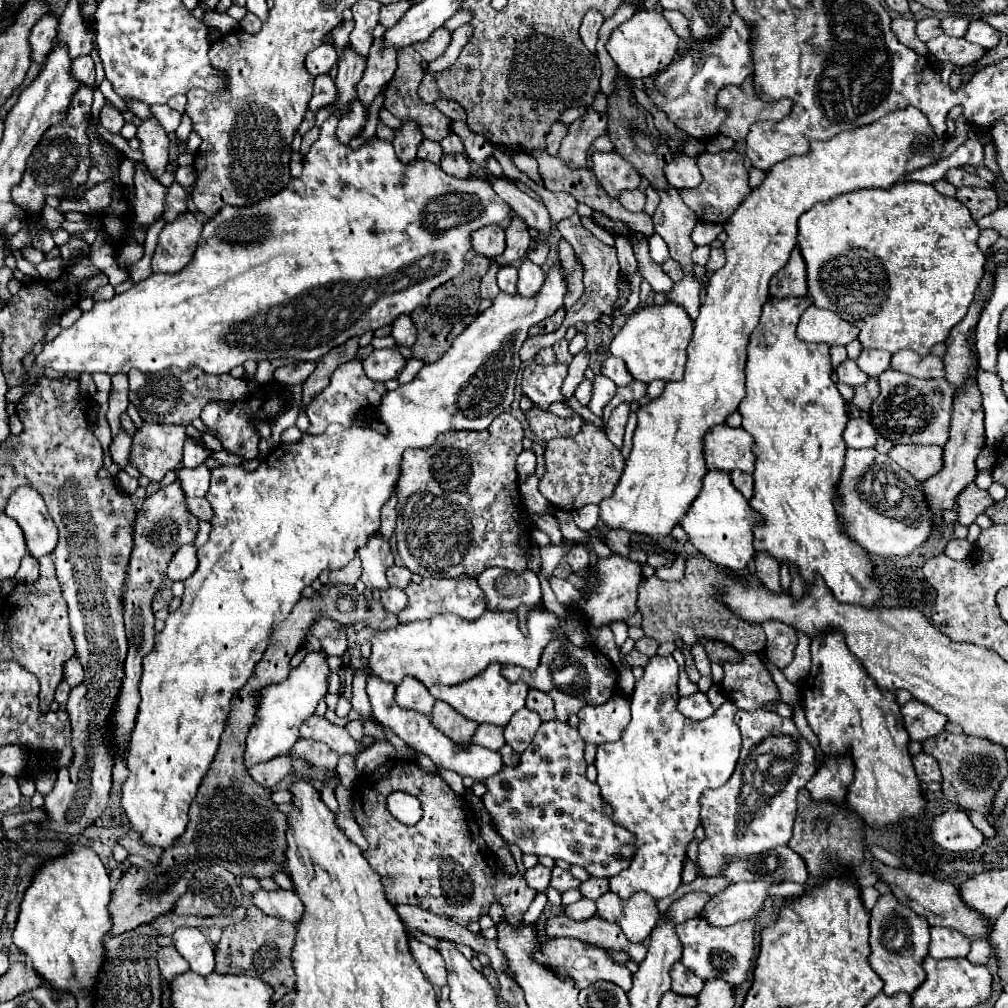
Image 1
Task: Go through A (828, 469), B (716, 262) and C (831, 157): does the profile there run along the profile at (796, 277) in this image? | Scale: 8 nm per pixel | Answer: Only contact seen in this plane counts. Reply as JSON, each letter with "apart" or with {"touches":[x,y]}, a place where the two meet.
{"A":{"touches":[787,296]},"B":"apart","C":{"touches":[779,270]}}

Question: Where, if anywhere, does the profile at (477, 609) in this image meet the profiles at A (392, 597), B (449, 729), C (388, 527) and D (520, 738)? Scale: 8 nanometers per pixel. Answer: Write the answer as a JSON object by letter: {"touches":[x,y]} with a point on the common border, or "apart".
{"A":{"touches":[406,601]},"B":"apart","C":"apart","D":"apart"}

